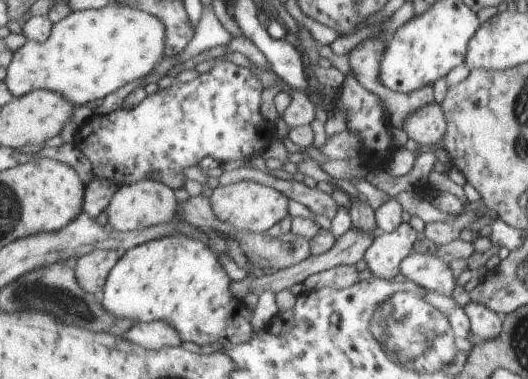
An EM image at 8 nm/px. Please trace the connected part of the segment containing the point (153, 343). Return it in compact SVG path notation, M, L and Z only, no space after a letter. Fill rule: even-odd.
M165 320L141 321L123 337L150 350L160 350L167 346L180 346L185 342L181 332Z

